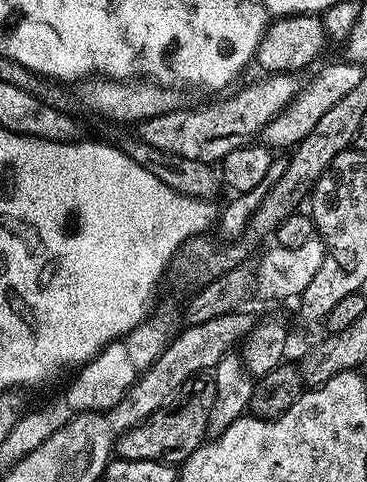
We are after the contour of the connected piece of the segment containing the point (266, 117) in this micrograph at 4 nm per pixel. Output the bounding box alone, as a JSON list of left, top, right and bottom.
[137,73,301,164]

